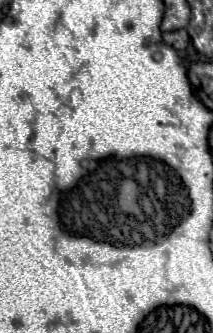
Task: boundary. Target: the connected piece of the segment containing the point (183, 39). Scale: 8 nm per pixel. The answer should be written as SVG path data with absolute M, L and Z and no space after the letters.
M173 30L173 32L165 32L163 40L171 44L175 50L185 50L189 44L189 34L187 30Z

